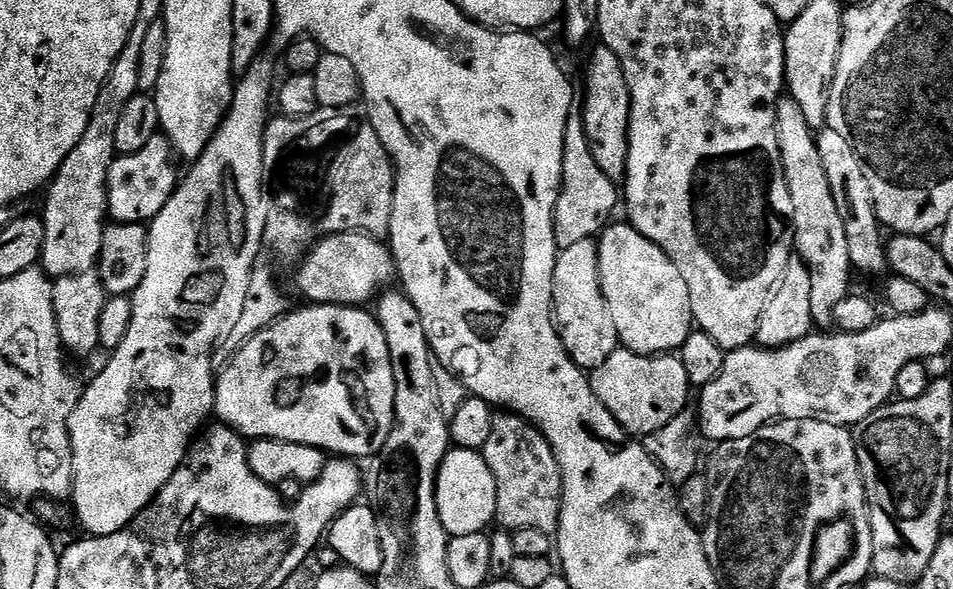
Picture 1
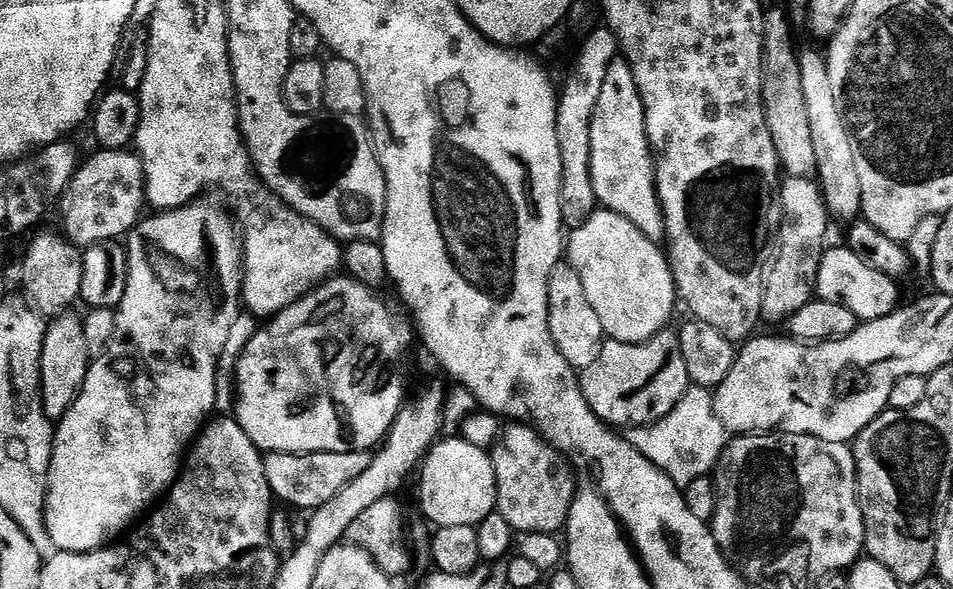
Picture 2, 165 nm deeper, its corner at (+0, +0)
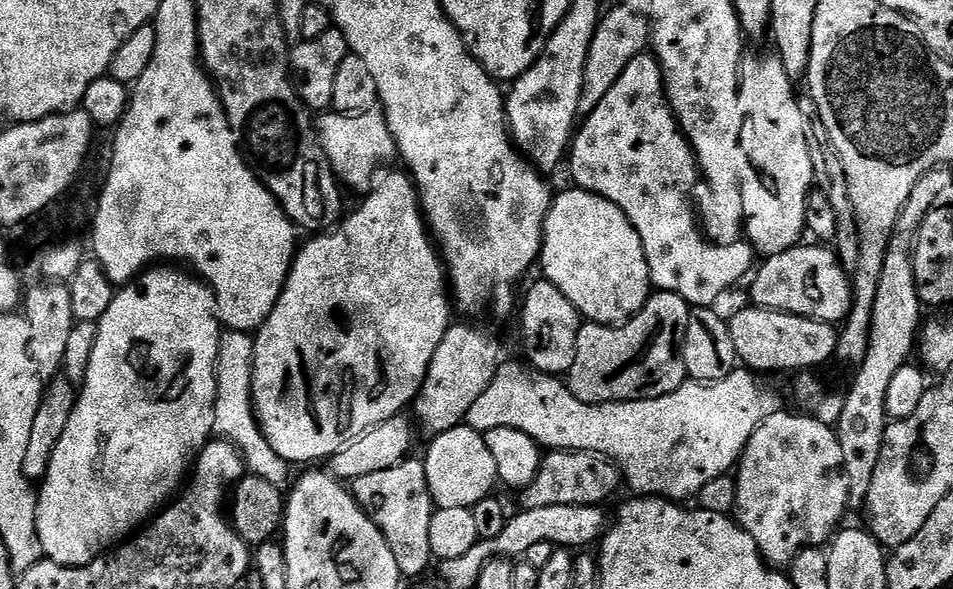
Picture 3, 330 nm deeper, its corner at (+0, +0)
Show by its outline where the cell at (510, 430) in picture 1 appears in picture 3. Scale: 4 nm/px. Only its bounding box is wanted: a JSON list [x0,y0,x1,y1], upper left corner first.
[523,450,622,508]

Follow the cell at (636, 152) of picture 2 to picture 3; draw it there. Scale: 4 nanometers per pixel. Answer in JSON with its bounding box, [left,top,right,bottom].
[570,55,753,308]

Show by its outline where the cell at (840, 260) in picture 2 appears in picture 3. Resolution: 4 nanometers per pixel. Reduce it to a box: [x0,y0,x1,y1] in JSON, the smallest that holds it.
[751,242,854,326]

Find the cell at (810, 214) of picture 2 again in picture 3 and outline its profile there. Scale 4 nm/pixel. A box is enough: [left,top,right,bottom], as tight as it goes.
[740,55,815,258]

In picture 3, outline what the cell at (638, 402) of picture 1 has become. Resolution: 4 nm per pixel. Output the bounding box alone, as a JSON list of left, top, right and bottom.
[566,290,690,404]

